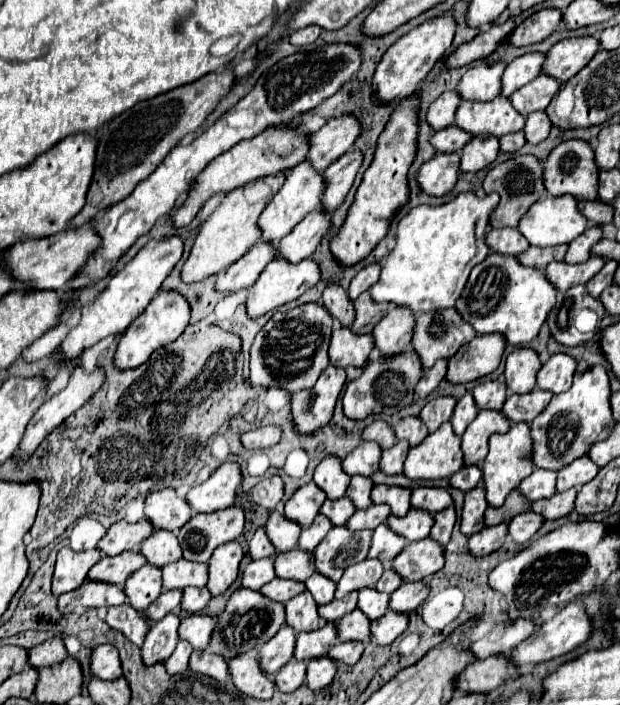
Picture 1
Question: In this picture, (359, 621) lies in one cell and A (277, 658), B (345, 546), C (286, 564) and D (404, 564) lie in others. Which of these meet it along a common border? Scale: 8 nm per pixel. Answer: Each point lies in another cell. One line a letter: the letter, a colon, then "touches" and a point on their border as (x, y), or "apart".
A: apart
B: apart
C: apart
D: apart

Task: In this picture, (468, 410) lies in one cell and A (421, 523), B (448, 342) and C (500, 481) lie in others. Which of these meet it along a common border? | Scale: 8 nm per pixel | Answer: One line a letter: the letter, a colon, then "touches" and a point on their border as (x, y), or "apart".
A: apart
B: apart
C: apart

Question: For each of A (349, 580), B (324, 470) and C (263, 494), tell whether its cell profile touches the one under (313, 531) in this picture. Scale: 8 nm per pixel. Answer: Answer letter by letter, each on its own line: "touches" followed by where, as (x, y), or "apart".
A: apart
B: apart
C: apart

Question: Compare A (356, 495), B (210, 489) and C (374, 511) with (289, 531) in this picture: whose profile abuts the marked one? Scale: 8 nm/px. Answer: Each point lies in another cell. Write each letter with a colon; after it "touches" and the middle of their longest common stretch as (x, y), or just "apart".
A: apart
B: apart
C: apart

